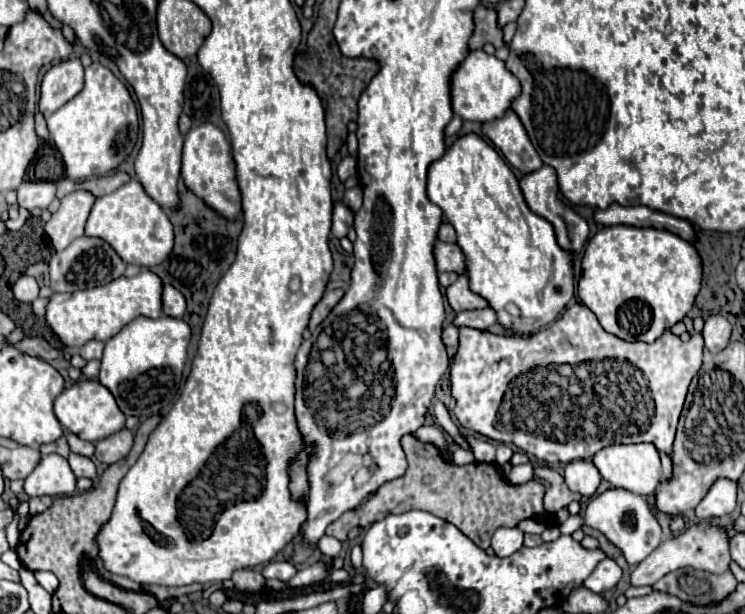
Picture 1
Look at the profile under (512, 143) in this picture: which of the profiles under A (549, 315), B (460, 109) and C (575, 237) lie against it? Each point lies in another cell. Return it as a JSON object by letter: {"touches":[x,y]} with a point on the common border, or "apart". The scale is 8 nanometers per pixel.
{"A":{"touches":[501,154]},"B":{"touches":[498,118]},"C":{"touches":[532,172]}}

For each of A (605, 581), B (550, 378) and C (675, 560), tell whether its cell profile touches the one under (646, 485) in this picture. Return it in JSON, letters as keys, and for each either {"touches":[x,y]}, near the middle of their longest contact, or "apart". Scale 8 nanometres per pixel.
{"A":"apart","B":{"touches":[628,443]},"C":"apart"}

